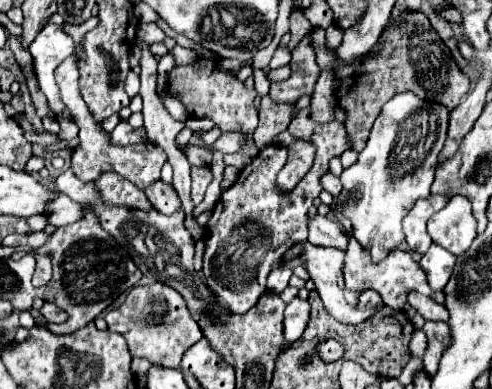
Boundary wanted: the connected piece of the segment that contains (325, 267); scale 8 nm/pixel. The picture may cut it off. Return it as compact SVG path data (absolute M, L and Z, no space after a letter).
M310 242L302 244L304 246L304 254L300 256L310 272L310 278L314 280L318 294L324 302L324 308L338 320L344 324L360 324L362 320L368 320L370 316L374 316L374 312L382 306L382 298L378 294L360 294L358 296L358 304L352 306L346 302L344 298L344 276L342 276L342 260L344 260L344 252L336 250L336 248L324 248L324 246L314 246Z

